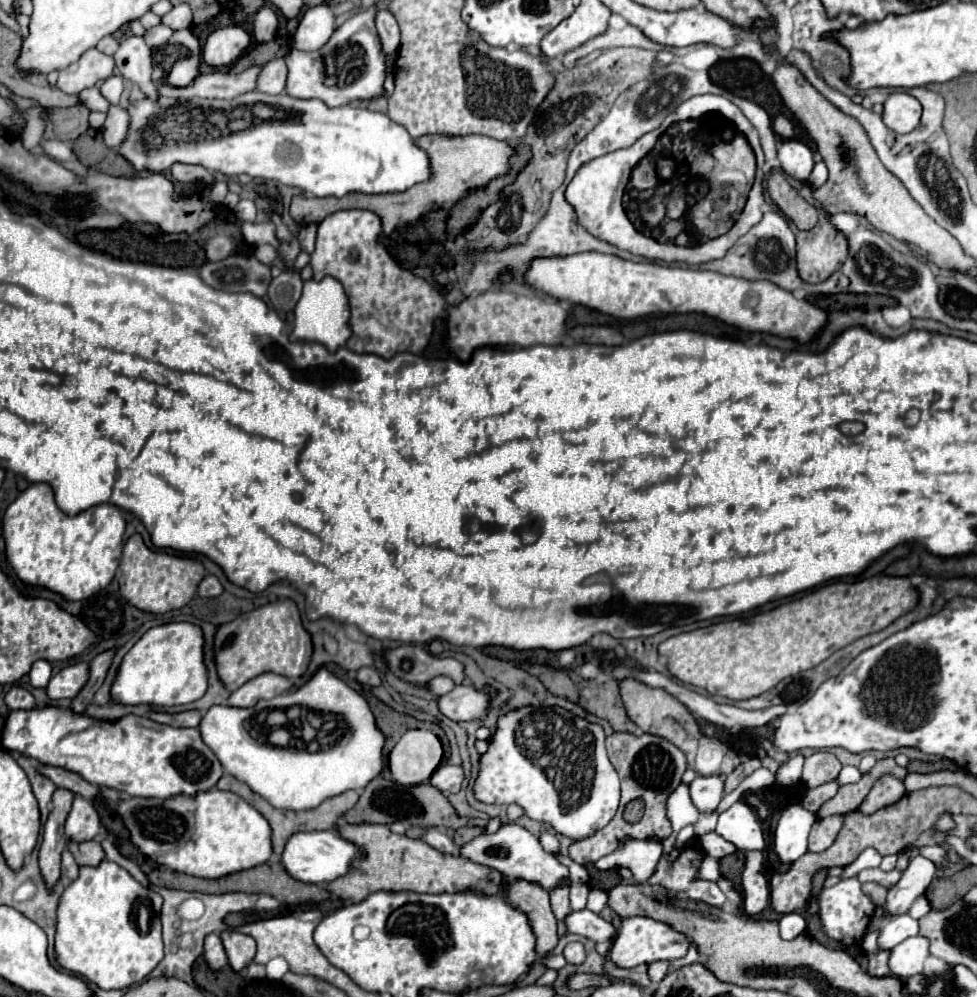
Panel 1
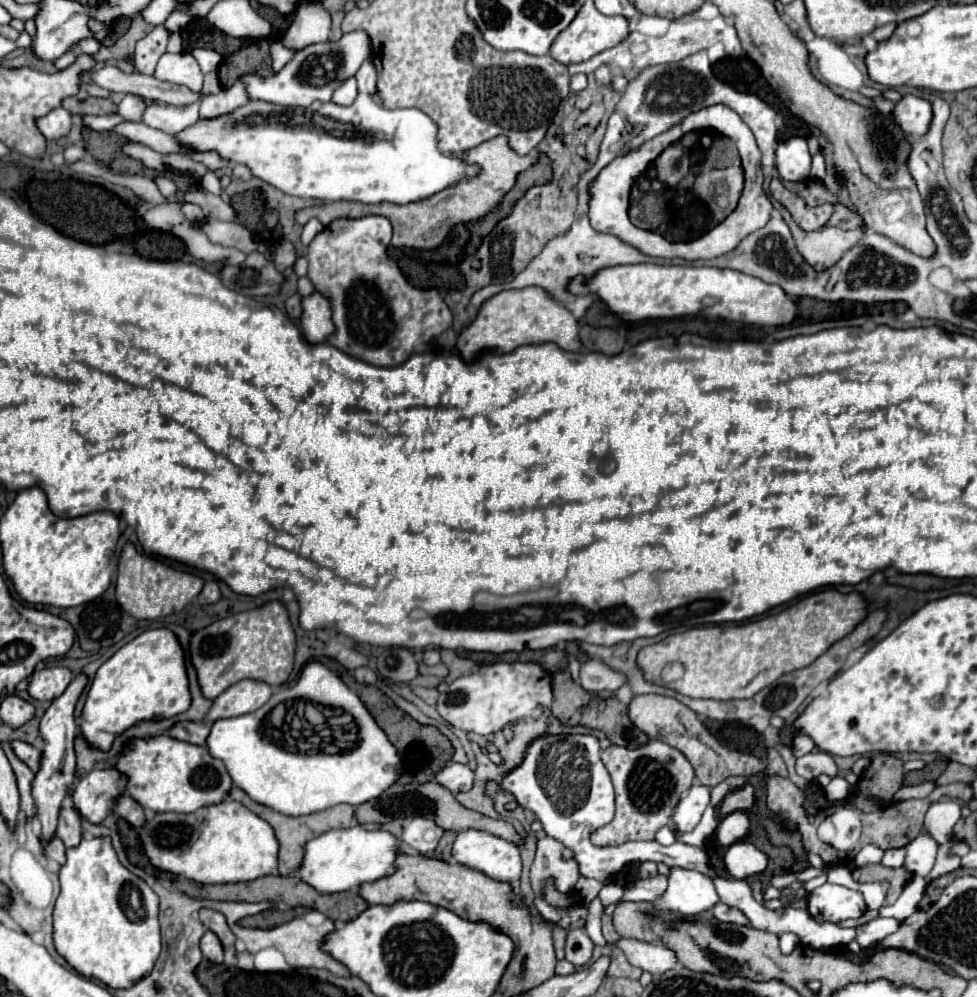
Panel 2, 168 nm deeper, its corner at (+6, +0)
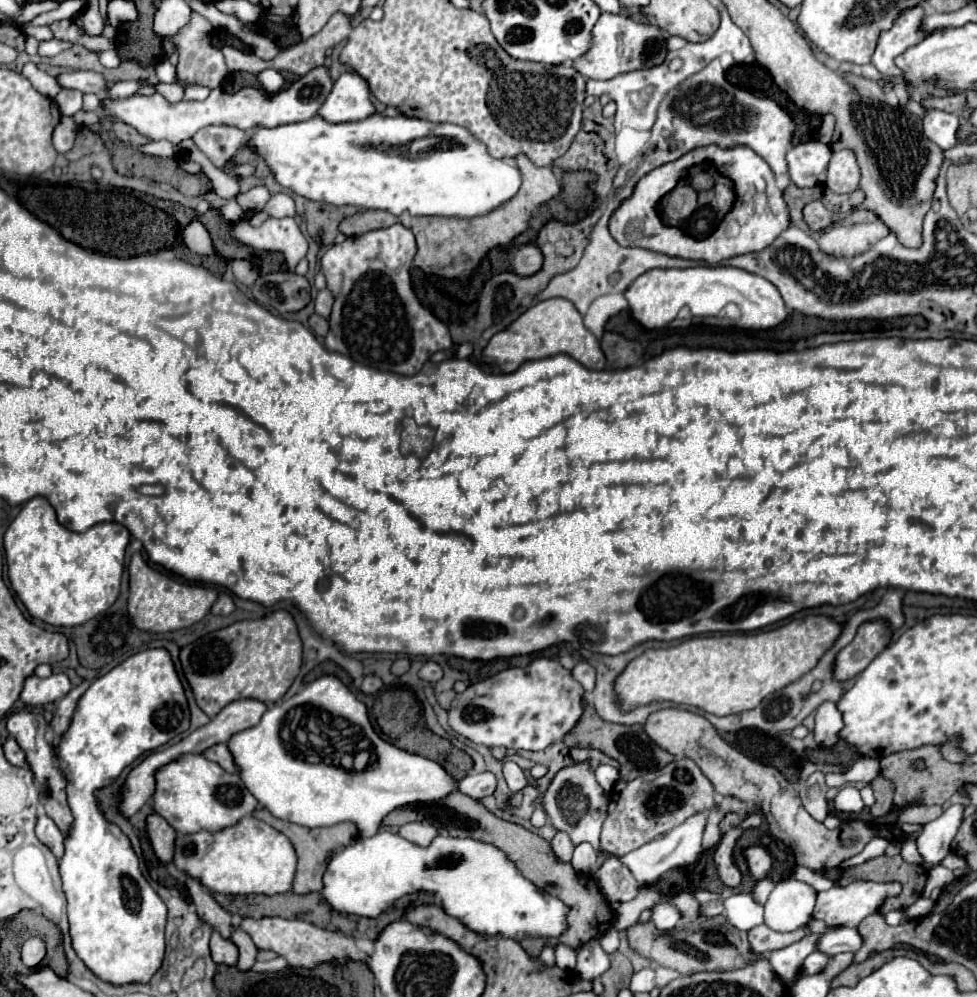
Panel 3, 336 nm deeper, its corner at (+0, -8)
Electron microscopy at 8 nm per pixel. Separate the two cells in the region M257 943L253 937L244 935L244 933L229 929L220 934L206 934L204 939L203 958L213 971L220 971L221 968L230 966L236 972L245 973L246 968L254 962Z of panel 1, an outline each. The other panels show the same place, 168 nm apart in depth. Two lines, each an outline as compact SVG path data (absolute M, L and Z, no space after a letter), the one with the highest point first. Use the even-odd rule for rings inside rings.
M229 929L220 933L227 955L228 966L234 971L245 973L246 968L254 962L257 943L253 937Z
M206 934L202 956L207 966L213 971L220 971L221 968L228 966L227 955L220 934Z

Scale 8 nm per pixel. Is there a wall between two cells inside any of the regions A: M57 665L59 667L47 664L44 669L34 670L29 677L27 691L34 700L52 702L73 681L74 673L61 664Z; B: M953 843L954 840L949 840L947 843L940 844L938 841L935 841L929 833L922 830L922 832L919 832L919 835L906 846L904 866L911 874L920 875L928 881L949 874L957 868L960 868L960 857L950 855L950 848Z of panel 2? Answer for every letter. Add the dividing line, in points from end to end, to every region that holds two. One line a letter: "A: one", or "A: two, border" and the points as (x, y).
A: one
B: two, border (940, 844), (934, 864), (927, 878)

